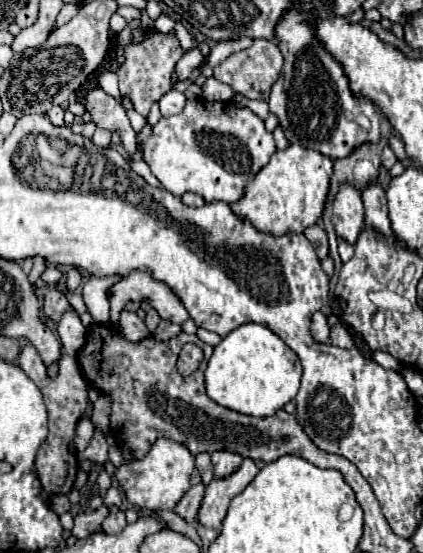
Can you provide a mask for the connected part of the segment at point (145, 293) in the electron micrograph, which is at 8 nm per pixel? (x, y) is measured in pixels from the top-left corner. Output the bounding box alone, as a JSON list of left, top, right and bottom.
[108,271,190,327]

